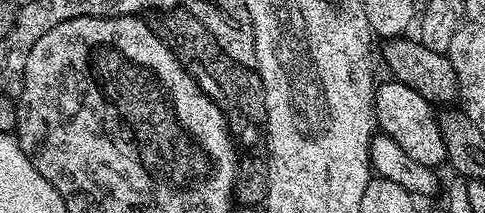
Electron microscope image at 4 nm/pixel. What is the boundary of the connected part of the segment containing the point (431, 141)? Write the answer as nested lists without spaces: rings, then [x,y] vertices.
[[[397,81],[389,82],[379,82],[374,92],[374,118],[381,134],[392,137],[392,141],[396,141],[396,145],[400,145],[400,149],[404,149],[404,153],[420,165],[434,169],[437,163],[445,164],[446,146],[435,108],[420,97],[416,89],[408,89],[408,85]]]

